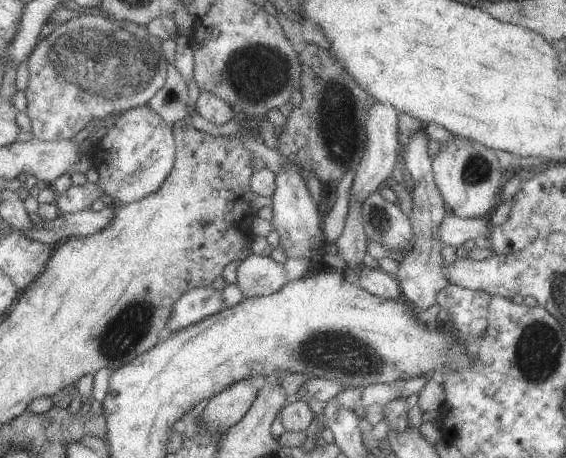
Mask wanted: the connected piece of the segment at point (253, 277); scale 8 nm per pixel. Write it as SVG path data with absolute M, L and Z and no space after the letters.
M252 253L238 266L237 284L246 298L272 295L288 282L282 266L269 256Z

